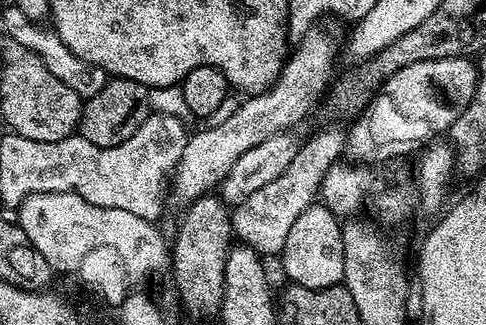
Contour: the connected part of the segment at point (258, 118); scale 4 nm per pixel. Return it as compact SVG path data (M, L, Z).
M313 27L304 37L298 38L296 47L290 54L289 60L284 64L283 72L277 82L279 89L279 102L268 107L264 113L250 113L247 107L240 107L225 123L217 127L200 128L200 133L192 132L187 139L185 151L181 151L181 159L177 163L173 174L173 193L183 200L183 203L196 201L214 187L222 186L225 175L233 171L233 163L249 151L249 147L257 147L267 137L280 132L298 113L307 109L307 104L314 97L319 96L332 84L331 72L335 69L337 49L335 45L319 30Z

